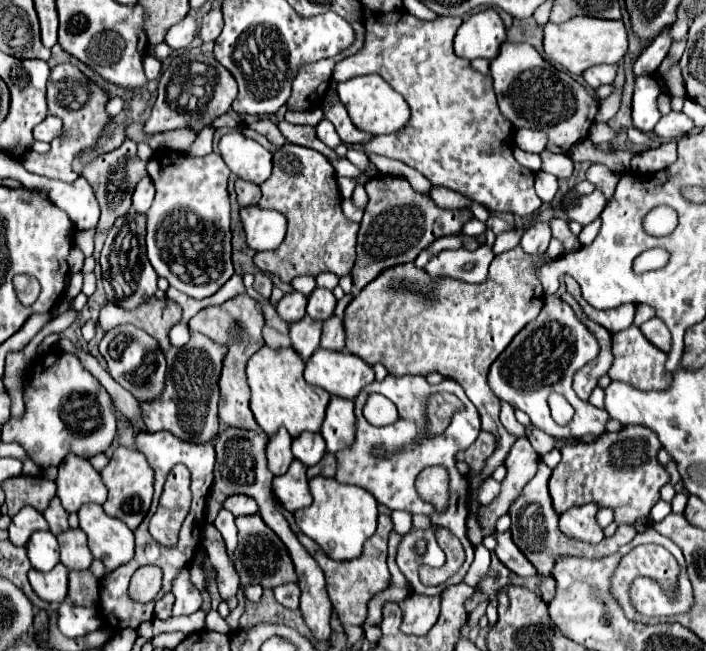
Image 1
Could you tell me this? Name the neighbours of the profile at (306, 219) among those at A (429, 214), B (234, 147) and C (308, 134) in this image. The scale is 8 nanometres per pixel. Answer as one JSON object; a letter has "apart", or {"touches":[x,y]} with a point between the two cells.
{"A":{"touches":[355,248]},"B":{"touches":[271,170]},"C":{"touches":[311,149]}}

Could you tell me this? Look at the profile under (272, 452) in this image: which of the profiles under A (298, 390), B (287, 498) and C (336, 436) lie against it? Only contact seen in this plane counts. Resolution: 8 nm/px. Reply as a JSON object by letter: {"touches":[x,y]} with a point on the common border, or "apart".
{"A":{"touches":[285,429]},"B":{"touches":[287,469]},"C":"apart"}

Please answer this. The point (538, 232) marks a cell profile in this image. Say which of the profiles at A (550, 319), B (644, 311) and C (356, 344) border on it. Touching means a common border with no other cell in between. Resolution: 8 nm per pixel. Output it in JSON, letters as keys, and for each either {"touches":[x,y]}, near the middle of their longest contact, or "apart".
{"A":"apart","B":"apart","C":{"touches":[530,253]}}

